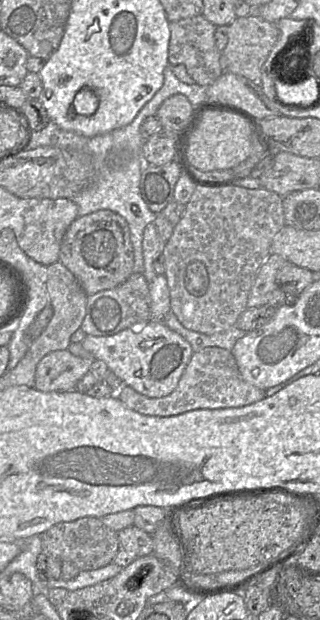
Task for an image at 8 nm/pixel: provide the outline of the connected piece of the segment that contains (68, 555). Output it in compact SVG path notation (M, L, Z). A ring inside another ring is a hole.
M83 517L70 522L60 522L43 533L42 549L61 561L70 561L80 571L92 571L103 568L113 560L120 549L118 532L108 528L97 517Z

